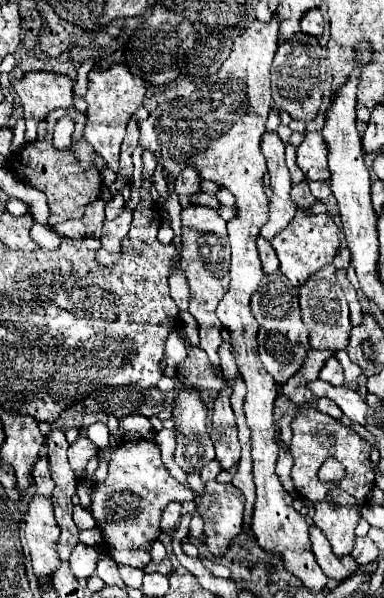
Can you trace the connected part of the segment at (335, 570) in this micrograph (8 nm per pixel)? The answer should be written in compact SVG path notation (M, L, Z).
M311 526L311 544L313 544L313 554L317 558L317 564L331 580L343 582L351 574L357 572L359 564L351 556L335 556L331 552L327 538L323 536L323 532L317 526Z

